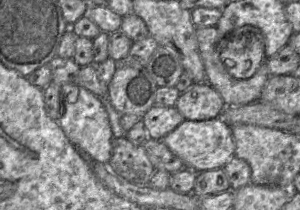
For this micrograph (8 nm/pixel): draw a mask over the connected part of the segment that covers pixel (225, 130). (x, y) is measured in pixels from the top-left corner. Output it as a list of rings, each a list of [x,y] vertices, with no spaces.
[[[222,117],[201,121],[184,120],[162,140],[184,162],[185,168],[196,173],[223,168],[235,153],[231,126]]]

